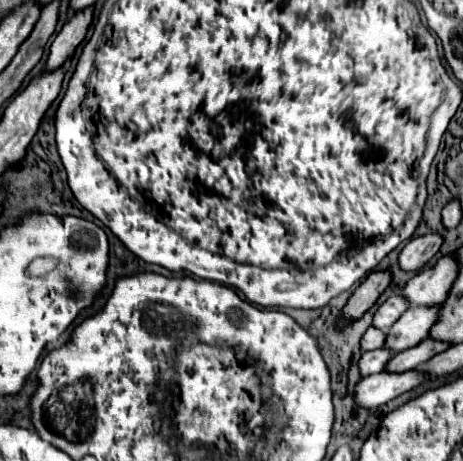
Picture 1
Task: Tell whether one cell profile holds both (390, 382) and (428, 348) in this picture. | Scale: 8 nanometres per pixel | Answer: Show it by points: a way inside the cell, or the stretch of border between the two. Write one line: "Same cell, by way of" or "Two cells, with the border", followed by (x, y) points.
Two cells, with the border (383, 370), (388, 373), (405, 373), (408, 371), (413, 371), (417, 368), (421, 368)

